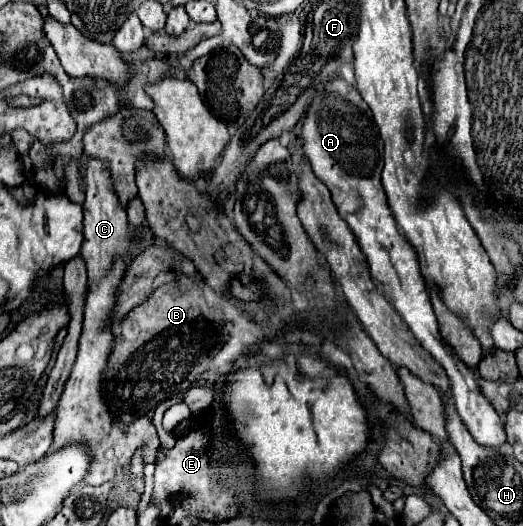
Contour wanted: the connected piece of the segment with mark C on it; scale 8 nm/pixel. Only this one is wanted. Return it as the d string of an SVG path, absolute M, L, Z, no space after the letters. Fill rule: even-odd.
M88 160L86 164L86 202L84 202L84 244L82 244L82 258L88 266L88 282L90 292L86 296L84 306L84 330L80 336L78 358L72 368L72 374L64 386L62 398L56 406L56 420L54 420L54 440L50 452L62 450L70 444L84 444L90 452L90 468L86 472L84 484L100 486L114 478L118 466L130 466L134 452L142 446L144 464L156 460L156 452L160 448L160 440L156 434L154 424L150 418L142 416L134 424L124 426L112 420L102 392L100 380L106 368L106 360L110 356L110 346L114 344L114 336L104 328L106 316L116 302L116 286L122 280L122 272L126 270L128 260L128 246L130 246L130 232L128 232L128 218L126 210L122 208L116 192L112 190L110 170L102 160Z

